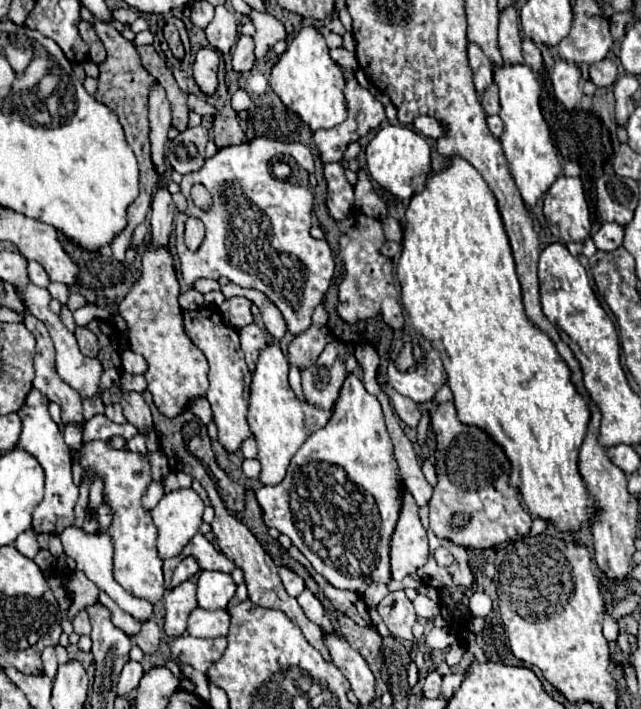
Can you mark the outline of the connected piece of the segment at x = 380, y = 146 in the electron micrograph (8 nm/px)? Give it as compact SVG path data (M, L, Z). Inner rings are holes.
M387 125L387 127L379 129L375 139L365 149L367 169L369 169L371 179L401 201L407 201L415 193L421 193L421 189L425 189L427 177L431 173L431 155L429 153L431 153L431 149L429 149L427 141L419 133L415 133L407 127L401 127L401 125L399 127Z

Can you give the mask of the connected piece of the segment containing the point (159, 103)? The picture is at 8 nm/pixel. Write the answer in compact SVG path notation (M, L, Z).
M159 83L151 85L149 93L149 123L151 123L151 155L157 167L157 173L163 175L165 159L163 149L167 143L167 131L171 127L171 105L167 101L165 89Z

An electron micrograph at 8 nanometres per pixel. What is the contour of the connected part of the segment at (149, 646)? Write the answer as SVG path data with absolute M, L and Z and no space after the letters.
M153 620L143 623L140 632L132 637L144 654L154 653L158 649L160 641L160 630Z

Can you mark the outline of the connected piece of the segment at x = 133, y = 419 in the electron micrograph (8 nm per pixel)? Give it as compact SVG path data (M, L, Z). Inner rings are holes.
M129 393L129 399L121 399L123 415L131 425L135 425L139 431L145 431L147 427L153 425L151 421L151 411L149 405L145 403L141 393Z

